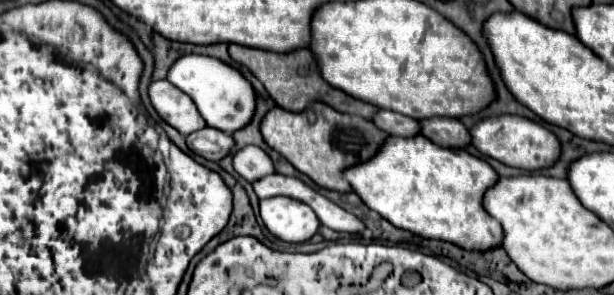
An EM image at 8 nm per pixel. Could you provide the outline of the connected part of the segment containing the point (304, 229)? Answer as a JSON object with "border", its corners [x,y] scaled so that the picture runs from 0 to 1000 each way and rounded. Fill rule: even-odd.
{"border":[[[469,668],[423,681],[423,736],[443,797],[469,824],[495,824],[508,810],[521,769],[515,722],[502,695]]]}

